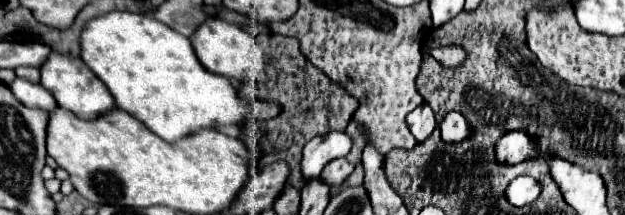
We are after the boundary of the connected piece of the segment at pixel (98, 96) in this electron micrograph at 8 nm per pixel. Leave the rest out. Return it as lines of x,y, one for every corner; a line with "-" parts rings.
52,51
46,63
42,65
40,73
42,73
42,87
54,95
60,107
72,111
76,117
92,121
116,107
116,101
108,91
108,87
100,83
100,79
84,65
82,59
66,59
66,55
56,55
56,51

